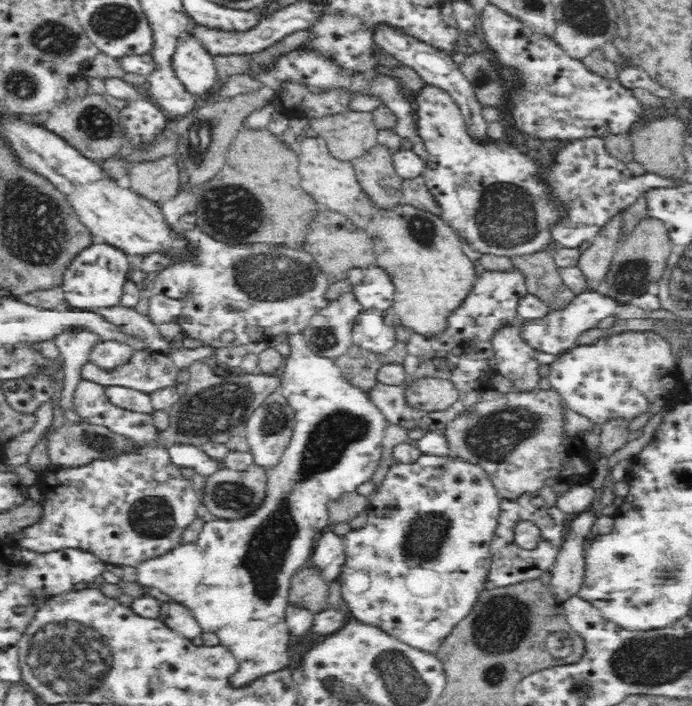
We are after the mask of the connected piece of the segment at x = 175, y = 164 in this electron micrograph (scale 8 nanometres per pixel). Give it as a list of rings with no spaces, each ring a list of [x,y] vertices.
[[[177,154],[157,160],[135,161],[129,174],[131,189],[150,200],[165,200],[180,190],[180,170],[184,167]]]

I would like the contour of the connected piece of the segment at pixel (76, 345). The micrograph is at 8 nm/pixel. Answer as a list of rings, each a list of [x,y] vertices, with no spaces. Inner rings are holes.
[[[74,331],[55,338],[64,363],[65,383],[59,401],[63,415],[74,411],[75,392],[80,384],[80,366],[91,360],[91,354],[101,344],[100,336],[88,331]]]

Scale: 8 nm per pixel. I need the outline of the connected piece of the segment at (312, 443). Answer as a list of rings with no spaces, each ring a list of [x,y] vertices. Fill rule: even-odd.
[[[303,333],[290,335],[287,344],[290,347],[290,354],[287,356],[286,366],[284,366],[284,372],[282,372],[280,378],[280,387],[282,388],[283,395],[286,396],[288,402],[294,407],[296,424],[292,435],[292,442],[290,442],[288,450],[284,452],[278,465],[270,467],[270,490],[268,490],[266,500],[264,501],[264,508],[258,510],[256,514],[252,514],[252,516],[248,516],[248,518],[244,520],[230,521],[222,519],[206,522],[203,524],[196,540],[191,543],[185,542],[184,546],[178,547],[176,550],[172,551],[171,554],[161,556],[158,559],[144,561],[136,567],[138,583],[140,583],[142,587],[157,588],[165,595],[171,597],[174,602],[186,607],[186,609],[192,613],[193,618],[196,619],[200,630],[216,634],[219,638],[219,644],[225,646],[229,651],[232,651],[232,654],[239,662],[239,667],[236,672],[228,676],[228,686],[233,689],[251,686],[251,684],[258,679],[262,679],[266,675],[271,675],[279,670],[286,669],[288,664],[290,664],[290,652],[286,652],[286,650],[288,650],[288,642],[282,644],[282,648],[284,648],[284,656],[282,656],[282,658],[254,658],[252,654],[256,652],[256,648],[254,648],[256,644],[252,644],[250,640],[246,642],[244,638],[238,636],[238,630],[236,630],[236,628],[240,626],[238,622],[258,622],[258,624],[260,624],[260,622],[264,622],[264,624],[278,624],[278,622],[282,622],[282,618],[285,618],[286,608],[290,605],[289,597],[292,590],[292,582],[295,579],[297,572],[304,567],[311,565],[311,556],[315,554],[315,548],[317,547],[318,540],[320,540],[320,536],[322,536],[326,530],[331,530],[333,527],[330,516],[327,514],[328,506],[330,506],[329,502],[338,500],[348,493],[358,493],[364,484],[368,484],[368,482],[372,481],[372,476],[374,476],[374,473],[378,470],[380,460],[382,460],[383,447],[381,439],[387,420],[382,414],[382,411],[373,403],[373,400],[369,395],[344,380],[341,368],[335,359],[318,356],[315,352],[312,352],[312,349],[306,344]]]

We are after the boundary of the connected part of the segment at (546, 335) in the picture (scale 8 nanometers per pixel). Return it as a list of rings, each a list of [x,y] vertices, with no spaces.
[[[594,290],[589,293],[577,295],[564,310],[552,311],[546,319],[538,323],[523,320],[521,321],[523,326],[521,326],[521,323],[519,323],[519,325],[523,337],[528,341],[530,346],[542,352],[548,352],[558,356],[576,346],[576,340],[582,332],[596,327],[597,322],[602,320],[602,318],[615,316],[619,308],[622,308],[624,304],[626,304],[626,302],[616,300],[607,294],[599,294]]]

